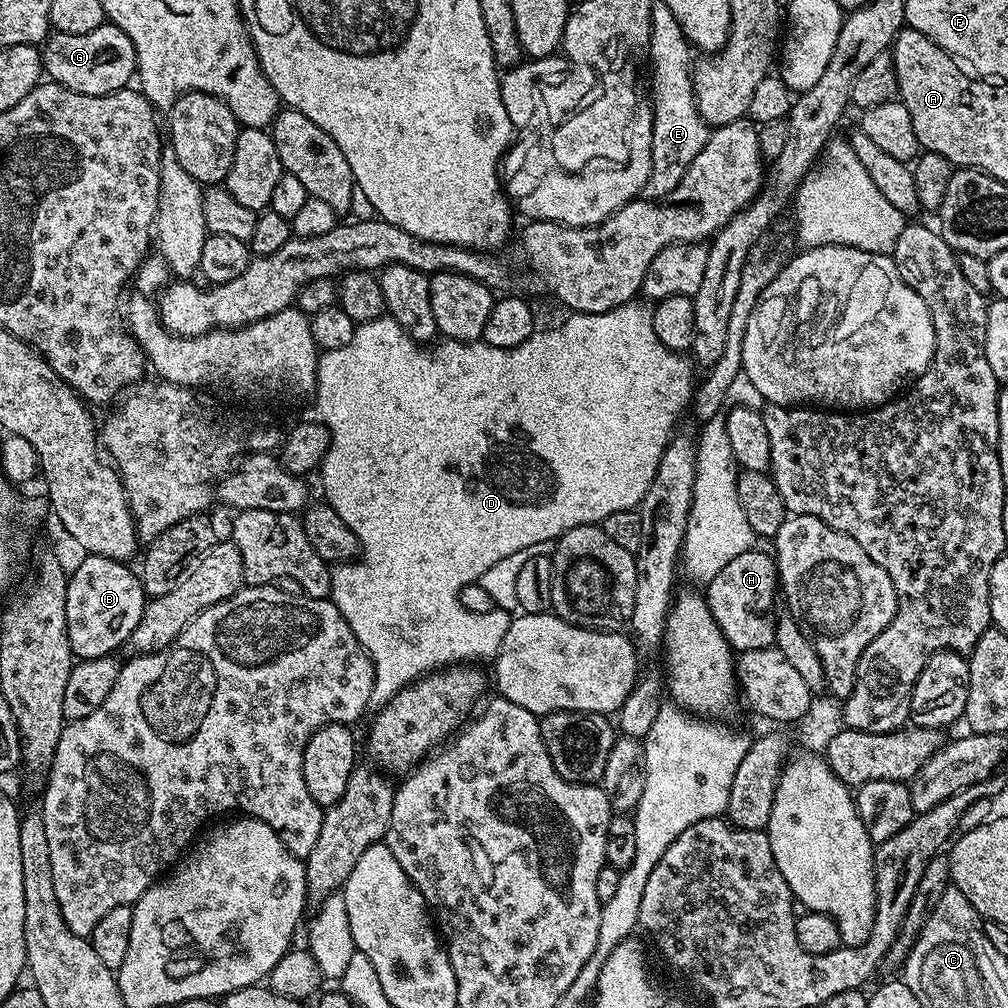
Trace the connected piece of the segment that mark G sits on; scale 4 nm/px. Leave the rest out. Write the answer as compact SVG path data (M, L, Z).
M106 22L98 26L98 30L90 30L90 34L66 34L65 32L53 31L42 45L44 57L44 72L49 81L61 84L64 88L74 90L78 94L90 94L101 96L111 92L119 92L122 88L129 87L128 80L137 75L136 51L130 42L130 38L117 24Z

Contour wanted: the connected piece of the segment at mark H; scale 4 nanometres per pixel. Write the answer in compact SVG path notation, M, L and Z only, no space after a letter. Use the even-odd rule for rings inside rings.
M759 550L742 553L732 562L726 563L706 584L706 599L712 617L718 622L728 644L737 653L773 647L776 639L776 617L772 612L776 600L778 604L778 577L776 561Z

